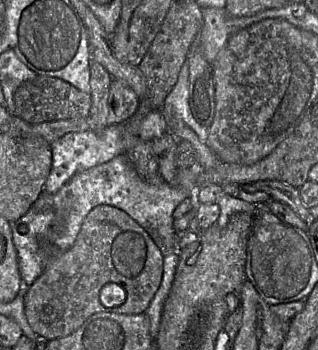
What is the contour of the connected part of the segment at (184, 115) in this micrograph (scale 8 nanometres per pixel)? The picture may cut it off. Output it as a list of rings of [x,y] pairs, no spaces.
[[[186,60],[180,68],[175,85],[164,99],[161,112],[175,114],[206,143],[208,129],[194,119],[189,106],[189,65]]]

